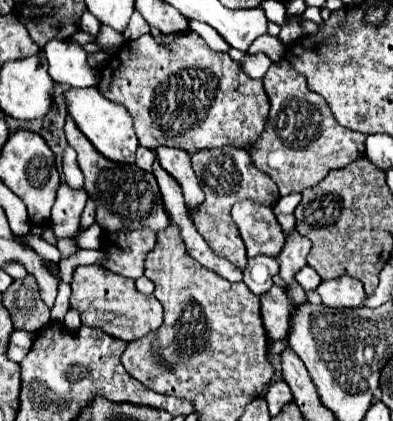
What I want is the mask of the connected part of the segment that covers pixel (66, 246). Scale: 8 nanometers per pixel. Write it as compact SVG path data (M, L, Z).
M68 236L68 238L64 238L64 240L58 240L58 244L56 244L56 246L58 246L58 250L60 250L62 258L70 258L72 254L80 252L76 238L78 238L78 236Z

